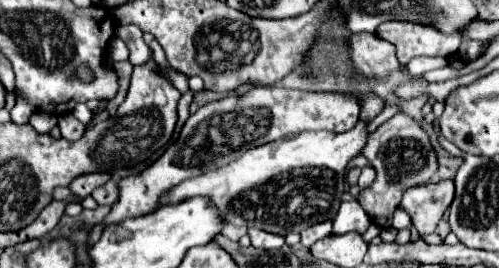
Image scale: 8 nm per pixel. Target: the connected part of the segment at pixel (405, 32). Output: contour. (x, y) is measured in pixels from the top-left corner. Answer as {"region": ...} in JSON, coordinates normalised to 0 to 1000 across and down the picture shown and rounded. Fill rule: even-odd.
{"region":[[[770,82],[754,112],[758,142],[786,157],[798,187],[802,239],[818,239],[834,209],[902,209],[922,172],[922,119],[890,134],[870,104],[822,82]]]}

